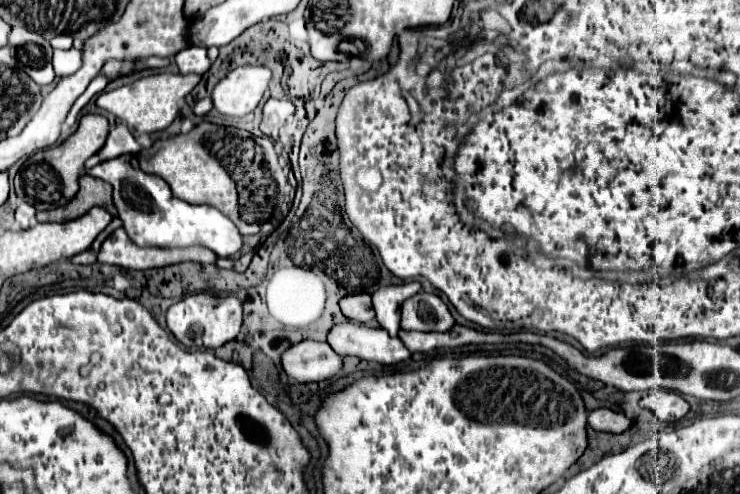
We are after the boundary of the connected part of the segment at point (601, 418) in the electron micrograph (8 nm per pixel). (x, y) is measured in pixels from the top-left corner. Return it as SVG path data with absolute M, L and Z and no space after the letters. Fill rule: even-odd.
M598 408L598 410L592 410L588 412L588 426L592 426L594 430L598 432L624 432L628 430L632 424L632 418L620 414L620 412L614 412L614 410L608 410L608 408Z

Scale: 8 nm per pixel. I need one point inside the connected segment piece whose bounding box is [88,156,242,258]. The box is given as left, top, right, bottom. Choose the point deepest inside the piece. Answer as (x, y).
(152, 215)

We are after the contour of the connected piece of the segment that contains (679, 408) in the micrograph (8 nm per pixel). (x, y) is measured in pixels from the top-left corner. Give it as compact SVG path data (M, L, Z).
M652 390L648 396L644 396L640 400L640 406L646 408L646 410L652 410L656 414L658 420L664 420L664 422L674 422L674 420L680 420L682 416L686 416L688 412L688 402L676 394L676 392L666 392L666 390Z

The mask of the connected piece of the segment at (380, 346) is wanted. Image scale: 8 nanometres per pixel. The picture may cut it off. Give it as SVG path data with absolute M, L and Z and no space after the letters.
M338 324L328 334L328 344L340 356L358 356L380 364L398 364L412 356L400 338L388 336L382 328L366 328L360 324Z

